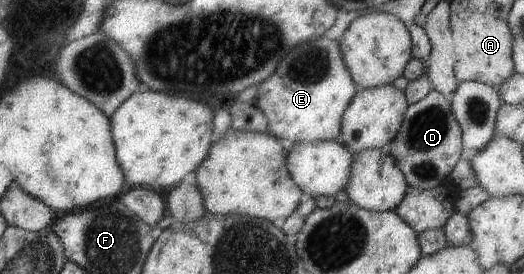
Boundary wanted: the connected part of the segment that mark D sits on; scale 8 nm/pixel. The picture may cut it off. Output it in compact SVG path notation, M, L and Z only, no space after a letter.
M431 90L423 99L410 104L404 113L405 120L403 120L398 134L389 142L389 153L396 159L397 165L406 177L406 182L412 188L433 190L441 186L442 183L447 181L453 167L463 155L462 129L452 114L450 100L450 97Z

